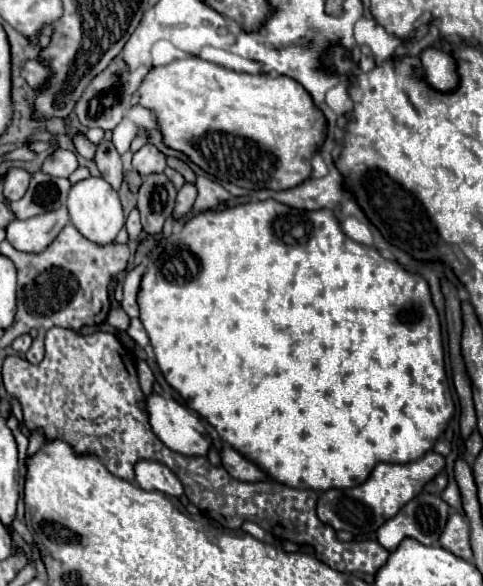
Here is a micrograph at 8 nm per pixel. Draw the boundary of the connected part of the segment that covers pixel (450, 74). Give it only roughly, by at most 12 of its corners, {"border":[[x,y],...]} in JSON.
{"border":[[423,49],[425,81],[437,91],[457,87],[455,59]]}

